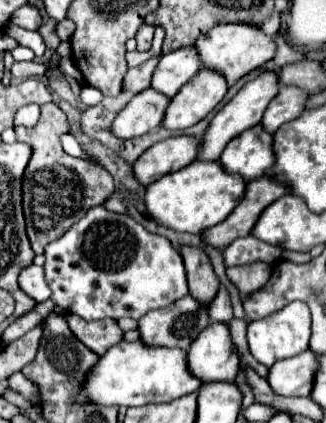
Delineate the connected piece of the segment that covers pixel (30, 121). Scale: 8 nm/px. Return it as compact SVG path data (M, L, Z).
M36 104L24 106L24 108L20 108L16 112L16 126L28 126L28 128L32 128L32 126L36 126L38 118L40 118L40 108Z

